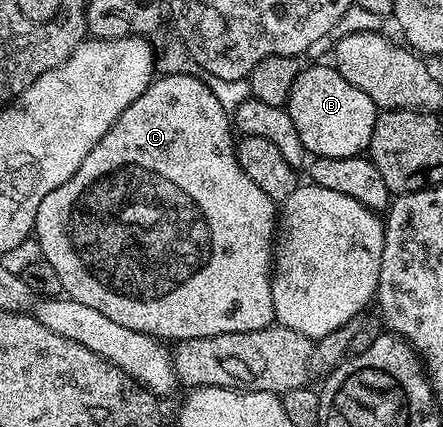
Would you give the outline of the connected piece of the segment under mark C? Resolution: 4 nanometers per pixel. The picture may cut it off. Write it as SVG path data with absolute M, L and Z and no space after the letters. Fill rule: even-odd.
M187 74L158 75L149 89L113 123L111 130L99 138L99 142L83 158L83 166L63 182L43 202L39 202L37 217L33 223L35 238L41 247L44 260L59 273L59 282L64 295L75 302L83 302L83 306L91 306L91 310L99 310L111 322L119 322L119 326L127 326L127 330L142 332L148 336L156 336L162 342L176 342L191 338L207 338L215 334L235 334L247 330L263 330L274 323L273 299L273 246L277 230L278 205L247 174L237 161L235 132L231 127L231 116L224 106L211 94L200 75Z

